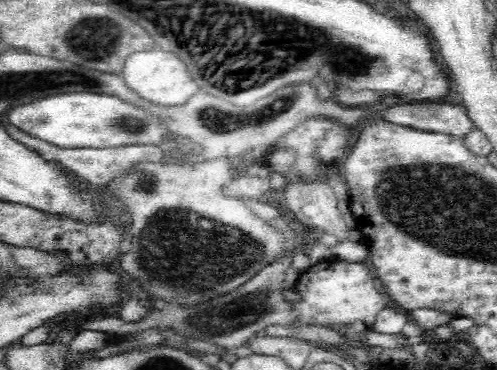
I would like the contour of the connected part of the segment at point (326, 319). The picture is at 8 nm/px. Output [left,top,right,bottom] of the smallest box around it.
[294,255,387,341]

